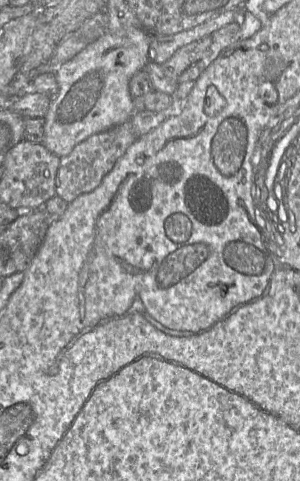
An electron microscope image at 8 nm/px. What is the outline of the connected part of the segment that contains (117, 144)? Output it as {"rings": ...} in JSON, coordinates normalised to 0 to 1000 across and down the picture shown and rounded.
{"rings":[[[430,249],[353,272],[310,279],[257,299],[230,322],[200,326],[200,345],[187,364],[187,405],[233,422],[263,405],[310,397],[453,289],[457,281]]]}

